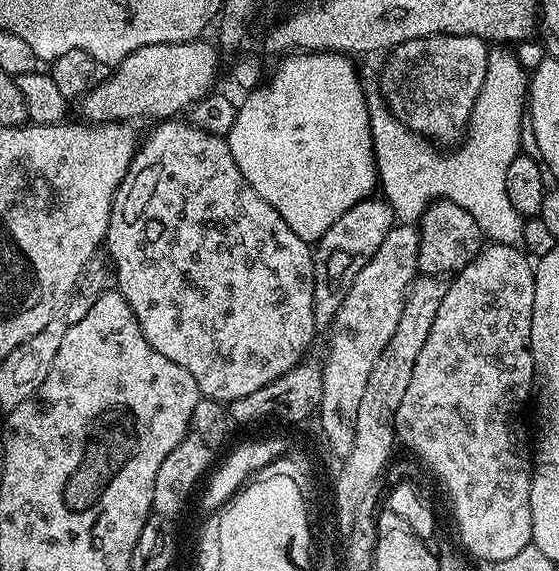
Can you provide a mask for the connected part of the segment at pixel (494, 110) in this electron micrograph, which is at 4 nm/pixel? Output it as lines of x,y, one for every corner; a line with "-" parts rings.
497,47
490,52
487,59
487,75
475,99
469,128
465,130
463,140
452,151
438,151
426,138
410,133
407,126
401,125
399,119
392,116
386,121
370,120
379,189
380,192
385,192
382,193
384,200
388,201
394,214
399,218
400,224
417,225
421,216
425,214
427,206
440,199
463,207
463,211
467,211
467,215
471,215
471,219
479,223
482,234
490,242
498,245
521,245
526,218
521,217
519,211
511,207
511,199
507,199
507,167
511,167
511,159
515,159
523,149
521,124
524,126
527,121
530,74
521,66
520,59
505,49
508,48

